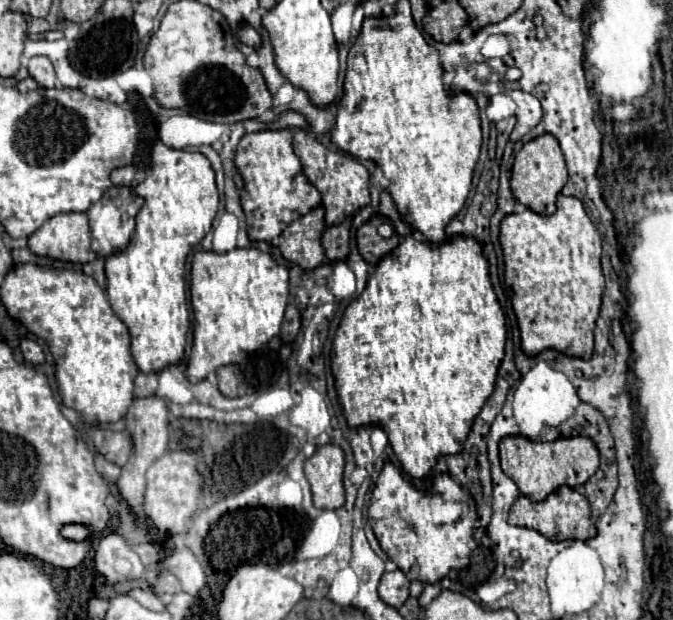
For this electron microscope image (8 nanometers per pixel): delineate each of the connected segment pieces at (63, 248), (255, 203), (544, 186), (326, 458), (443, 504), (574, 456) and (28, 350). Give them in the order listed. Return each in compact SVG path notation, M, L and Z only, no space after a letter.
M62 213L52 217L28 237L28 249L34 255L70 263L90 263L96 259L90 251L86 213Z
M288 129L246 133L238 143L234 165L244 179L240 203L246 215L250 241L274 243L282 229L286 229L294 219L320 205L318 189L308 183L302 173L300 159L292 151L292 133Z
M540 135L536 139L528 141L516 153L510 189L512 189L512 195L516 197L516 201L526 205L534 213L552 215L556 211L556 197L562 191L562 187L566 185L566 181L568 181L568 173L566 173L564 155L562 155L558 141L552 135Z
M324 445L318 447L316 453L306 459L304 463L304 475L310 483L312 489L312 503L318 509L338 509L344 505L344 485L342 485L342 477L344 477L344 451L338 445Z
M392 463L384 465L368 507L368 523L382 551L410 581L416 579L424 585L438 583L450 569L464 569L470 563L474 521L474 499L450 475L438 475L426 487L420 487Z
M504 437L500 441L502 471L518 485L520 493L532 501L542 501L562 485L572 489L584 485L598 469L600 455L592 439L566 437L550 443L536 443L526 437Z
M24 339L24 341L20 341L20 347L22 347L22 355L28 363L32 363L32 365L44 363L44 349L36 341Z

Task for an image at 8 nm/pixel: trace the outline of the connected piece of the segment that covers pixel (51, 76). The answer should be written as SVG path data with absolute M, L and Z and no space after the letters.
M32 57L26 69L28 69L28 75L38 81L40 87L54 87L56 73L54 73L52 63L46 57Z

